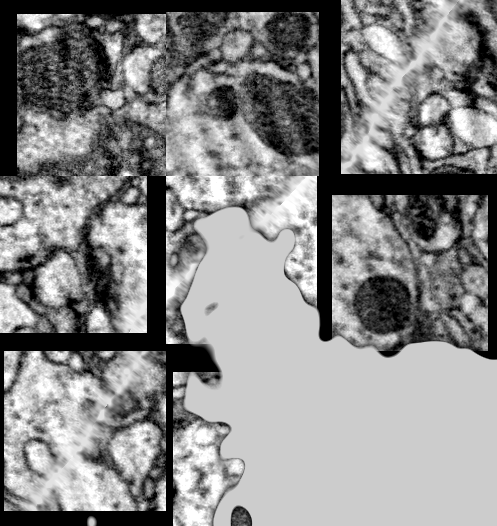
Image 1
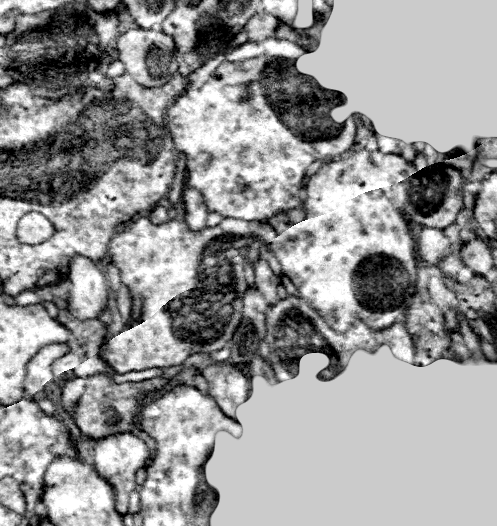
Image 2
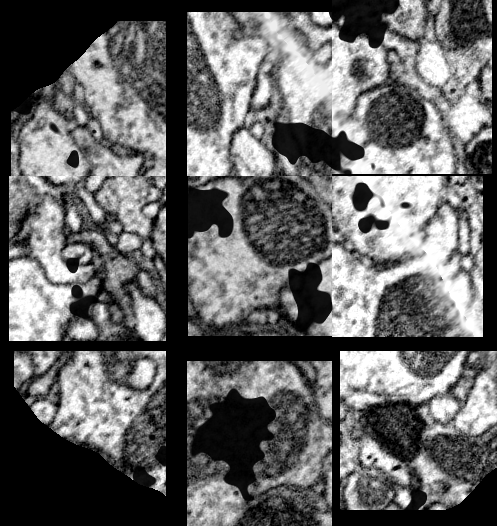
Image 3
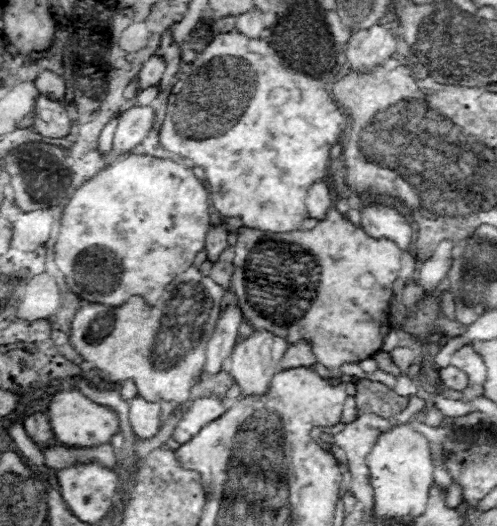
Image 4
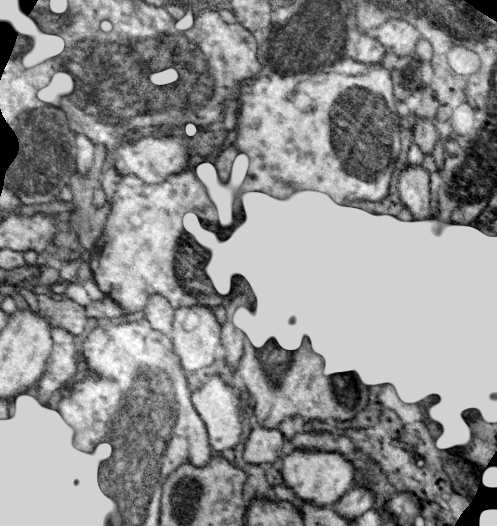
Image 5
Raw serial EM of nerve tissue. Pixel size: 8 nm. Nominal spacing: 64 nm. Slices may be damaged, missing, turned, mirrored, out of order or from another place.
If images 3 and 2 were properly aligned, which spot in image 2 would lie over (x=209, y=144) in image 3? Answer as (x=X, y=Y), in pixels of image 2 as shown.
(x=203, y=420)

